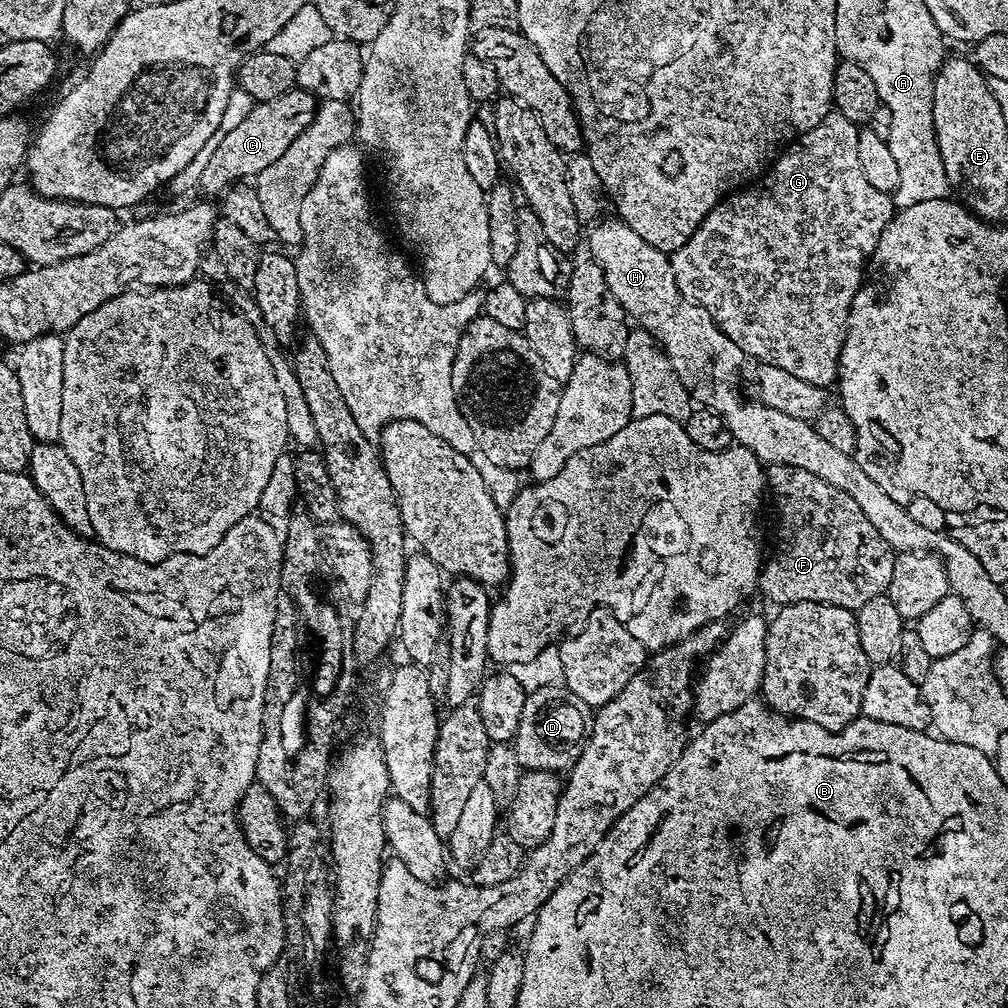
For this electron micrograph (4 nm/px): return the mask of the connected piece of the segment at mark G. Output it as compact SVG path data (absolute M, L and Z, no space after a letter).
M828 111L822 118L822 122L818 122L818 126L801 132L787 145L789 148L776 161L773 159L767 165L767 168L769 167L768 173L766 173L766 168L766 171L759 178L753 179L747 186L725 196L719 204L715 204L704 215L704 220L701 221L700 225L692 231L687 242L671 253L670 256L670 260L672 260L670 280L675 291L677 293L680 291L684 295L681 297L685 301L702 308L719 333L733 343L736 348L741 348L745 357L761 364L778 366L778 370L786 370L786 374L792 374L794 378L802 378L806 382L817 384L819 388L825 386L825 374L828 370L831 346L838 334L838 321L844 317L846 298L847 296L856 296L858 285L861 283L859 280L862 280L866 272L866 261L869 259L877 238L880 237L880 229L887 226L894 215L894 205L889 193L874 190L862 178L861 171L858 170L857 135L858 128L853 121L847 120L840 114Z

